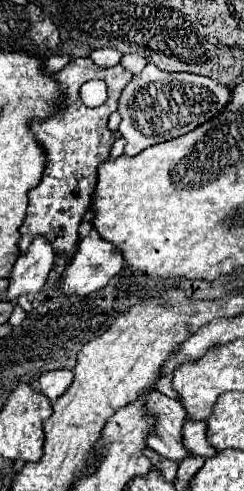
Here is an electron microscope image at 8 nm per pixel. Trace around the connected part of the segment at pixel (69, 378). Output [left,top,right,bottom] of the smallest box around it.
[39,370,73,402]

